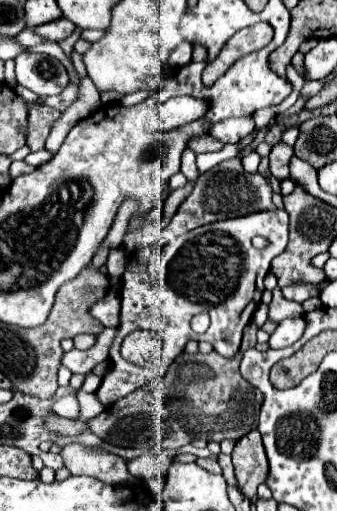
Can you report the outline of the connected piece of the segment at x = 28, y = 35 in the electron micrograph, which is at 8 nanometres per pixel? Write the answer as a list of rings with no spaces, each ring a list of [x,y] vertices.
[[[26,29],[24,33],[16,35],[16,43],[18,43],[18,45],[22,45],[24,49],[28,49],[28,47],[34,47],[34,45],[38,45],[38,43],[44,43],[44,39],[42,39],[42,37],[38,37],[32,29]]]

